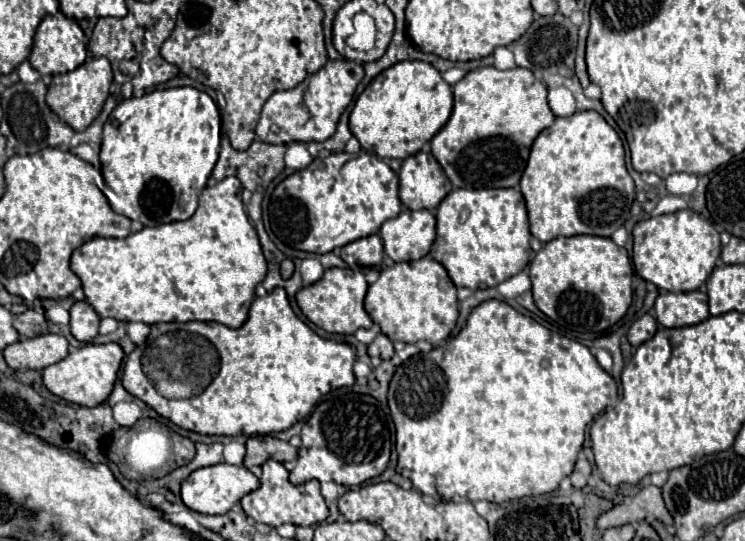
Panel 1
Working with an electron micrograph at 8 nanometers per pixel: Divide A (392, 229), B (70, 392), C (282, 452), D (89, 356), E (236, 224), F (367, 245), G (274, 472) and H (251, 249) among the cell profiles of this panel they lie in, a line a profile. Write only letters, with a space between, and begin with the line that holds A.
A
B D
C
E H
F
G

